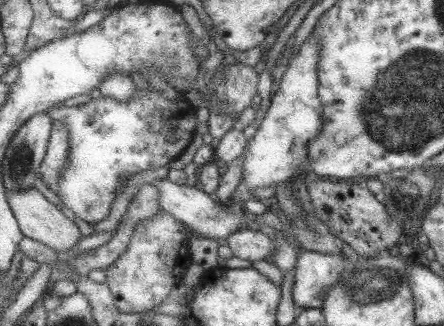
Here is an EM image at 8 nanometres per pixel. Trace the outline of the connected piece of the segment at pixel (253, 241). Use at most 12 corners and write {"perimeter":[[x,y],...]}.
{"perimeter":[[259,229],[231,232],[233,256],[251,262],[272,255],[275,247]]}

